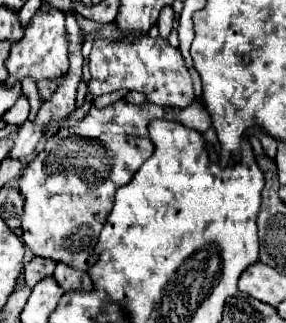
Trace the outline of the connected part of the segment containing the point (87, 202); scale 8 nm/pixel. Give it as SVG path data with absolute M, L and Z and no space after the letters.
M117 101L105 109L91 107L79 125L59 129L61 137L81 135L95 139L95 151L83 151L83 157L47 157L43 151L43 155L37 155L25 167L23 175L19 177L19 189L25 197L21 229L25 245L35 255L73 265L81 271L87 271L89 265L97 261L93 245L97 243L97 237L113 207L115 191L127 185L153 153L147 125L155 117L175 119L199 131L207 131L211 127L211 117L199 105L199 101L181 111L169 111L149 101L143 105Z

